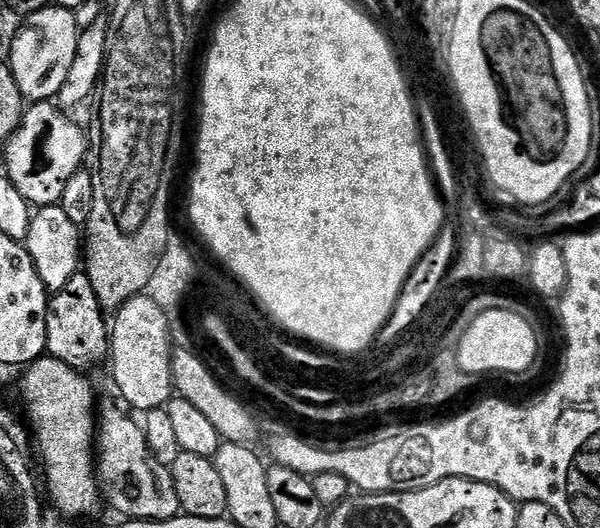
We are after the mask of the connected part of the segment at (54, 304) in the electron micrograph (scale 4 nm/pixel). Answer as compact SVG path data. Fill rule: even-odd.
M77 274L62 286L60 292L55 293L48 301L48 313L46 314L46 346L47 355L54 357L58 362L66 362L66 366L77 370L89 370L95 364L100 364L110 356L110 324L106 319L105 309L100 307L98 294L94 294L94 286L90 286L90 278L87 274Z

